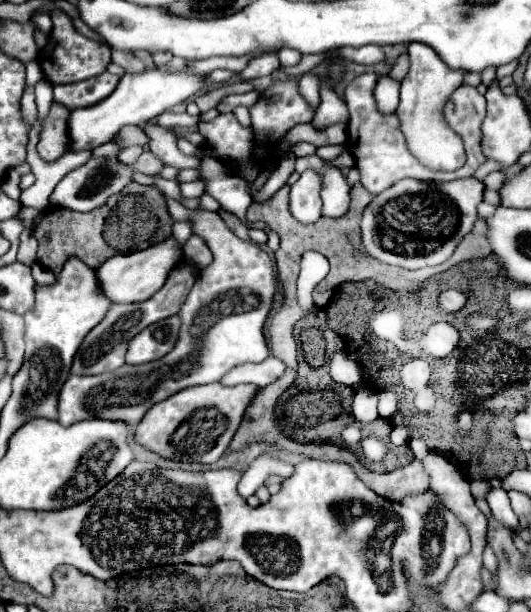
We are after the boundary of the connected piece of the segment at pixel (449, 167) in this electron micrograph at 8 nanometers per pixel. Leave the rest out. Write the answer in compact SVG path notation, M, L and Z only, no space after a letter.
M411 43L409 57L411 69L401 81L401 103L397 107L407 145L423 165L437 171L455 171L465 163L463 141L455 131L449 129L441 115L441 109L451 93L463 83L465 73L461 73L461 69L449 69L449 65L441 61L435 49L425 43Z

